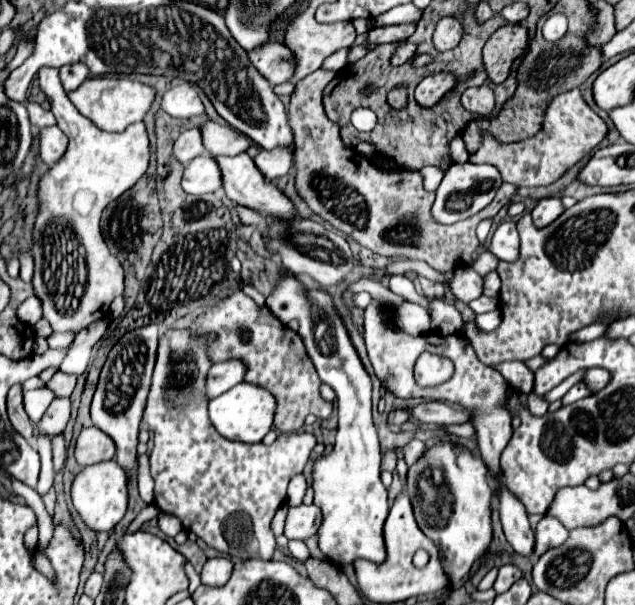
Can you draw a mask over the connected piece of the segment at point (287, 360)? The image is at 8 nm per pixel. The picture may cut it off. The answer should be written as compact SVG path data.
M241 290L223 298L213 310L205 316L197 318L191 326L193 334L215 332L217 340L209 344L209 356L213 362L223 362L227 358L241 358L247 366L245 380L265 386L277 398L275 412L275 428L281 432L297 432L301 430L305 416L315 414L317 418L329 418L333 404L323 400L321 396L321 380L313 362L309 360L303 340L297 332L289 330L281 324L269 308L257 308L257 304L243 294Z

